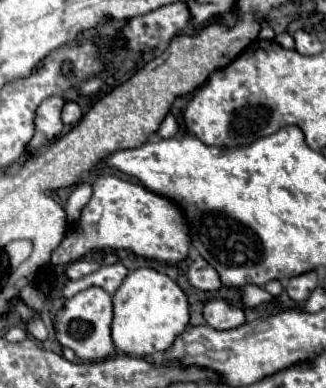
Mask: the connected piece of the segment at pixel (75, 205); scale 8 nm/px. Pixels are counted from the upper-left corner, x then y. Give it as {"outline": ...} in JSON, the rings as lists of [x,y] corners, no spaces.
{"outline":[[[81,182],[81,184],[75,186],[75,190],[71,192],[71,196],[69,196],[69,200],[67,200],[67,206],[65,206],[65,212],[67,212],[67,220],[69,220],[69,222],[73,222],[73,220],[79,218],[79,212],[81,212],[81,208],[89,202],[91,192],[93,192],[93,190],[89,190],[87,182]]]}

